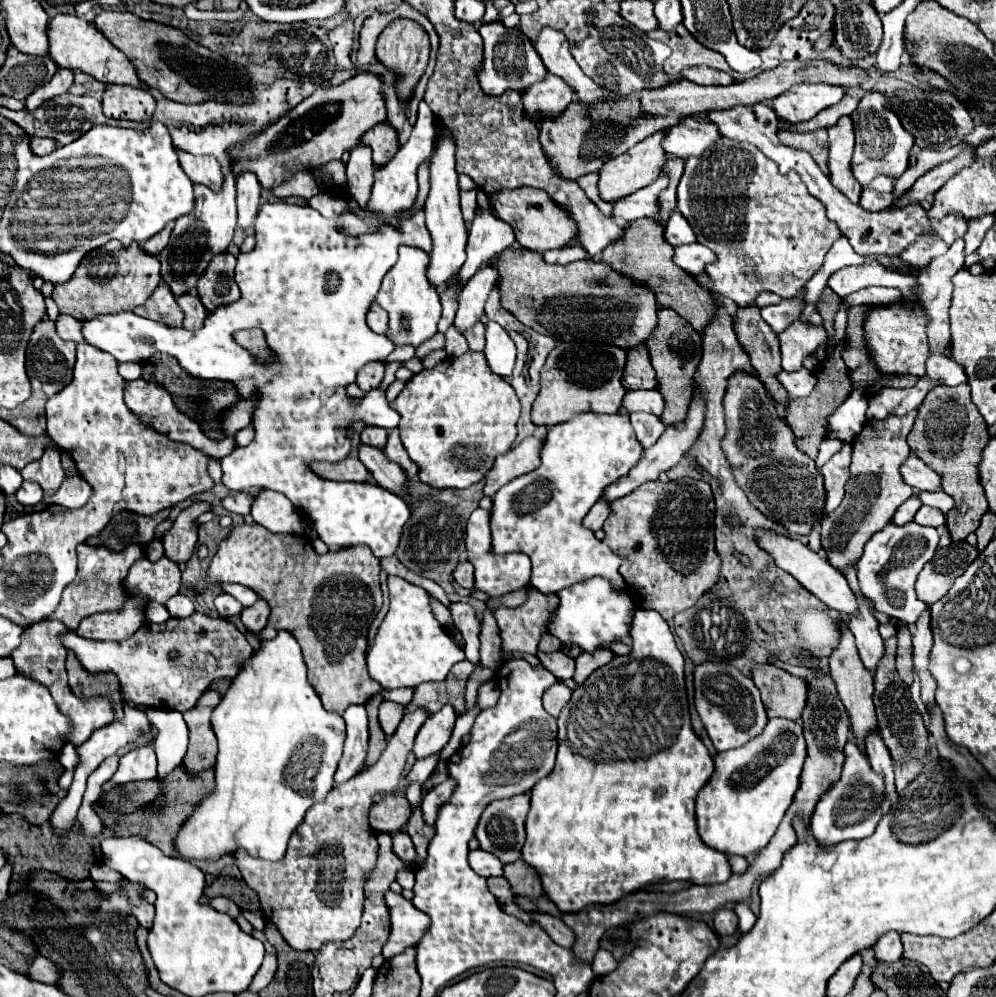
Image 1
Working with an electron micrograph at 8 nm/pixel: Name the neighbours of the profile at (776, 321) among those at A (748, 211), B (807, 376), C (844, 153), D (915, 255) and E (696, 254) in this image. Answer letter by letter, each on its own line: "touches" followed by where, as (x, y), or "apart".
A: touches (794, 295)
B: apart
C: apart
D: apart
E: apart

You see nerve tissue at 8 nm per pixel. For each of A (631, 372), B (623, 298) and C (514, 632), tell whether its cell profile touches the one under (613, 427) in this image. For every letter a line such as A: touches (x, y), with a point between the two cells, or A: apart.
A: apart
B: apart
C: touches (542, 592)

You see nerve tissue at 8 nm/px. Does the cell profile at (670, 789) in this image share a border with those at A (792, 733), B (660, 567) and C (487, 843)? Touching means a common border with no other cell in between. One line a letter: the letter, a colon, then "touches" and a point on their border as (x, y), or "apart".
A: touches (696, 817)
B: touches (653, 610)
C: touches (525, 826)

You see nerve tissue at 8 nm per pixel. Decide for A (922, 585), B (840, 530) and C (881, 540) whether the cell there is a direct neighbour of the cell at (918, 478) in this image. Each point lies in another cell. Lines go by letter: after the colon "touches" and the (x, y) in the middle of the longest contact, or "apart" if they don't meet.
A: apart
B: touches (902, 475)
C: apart

